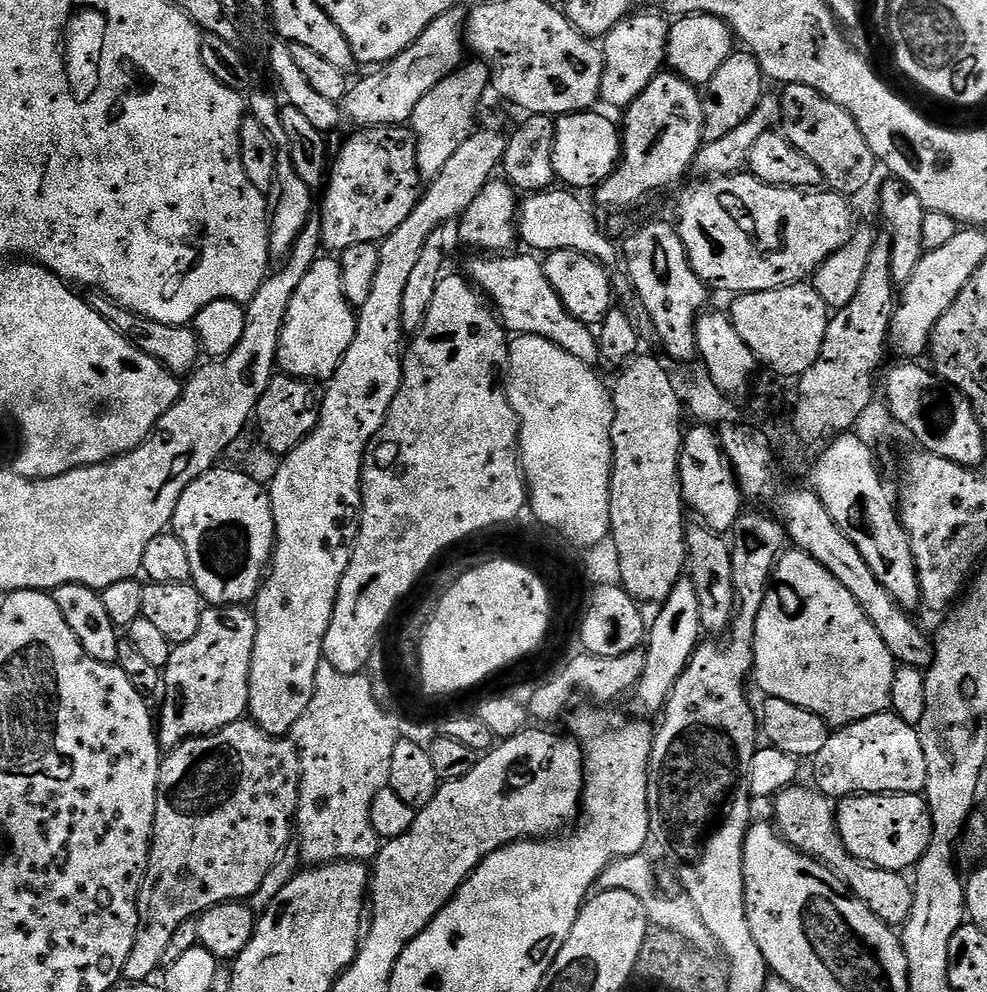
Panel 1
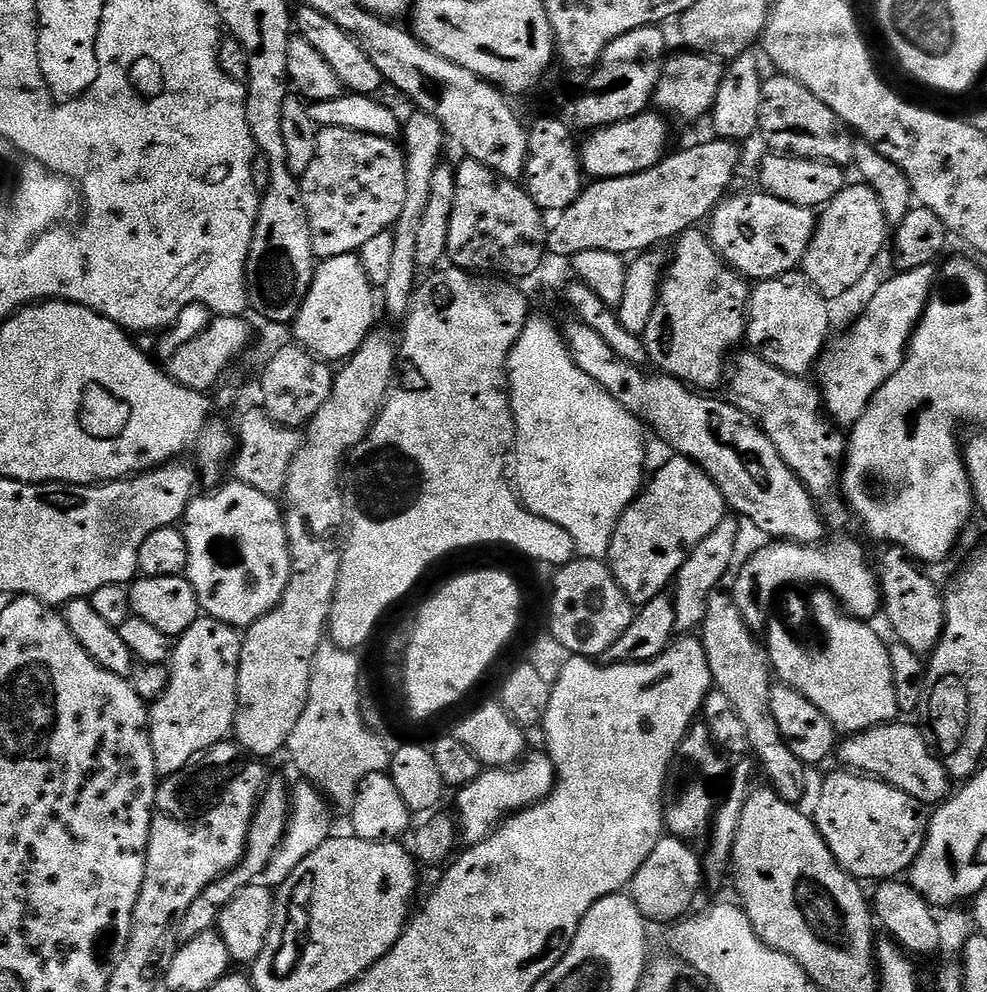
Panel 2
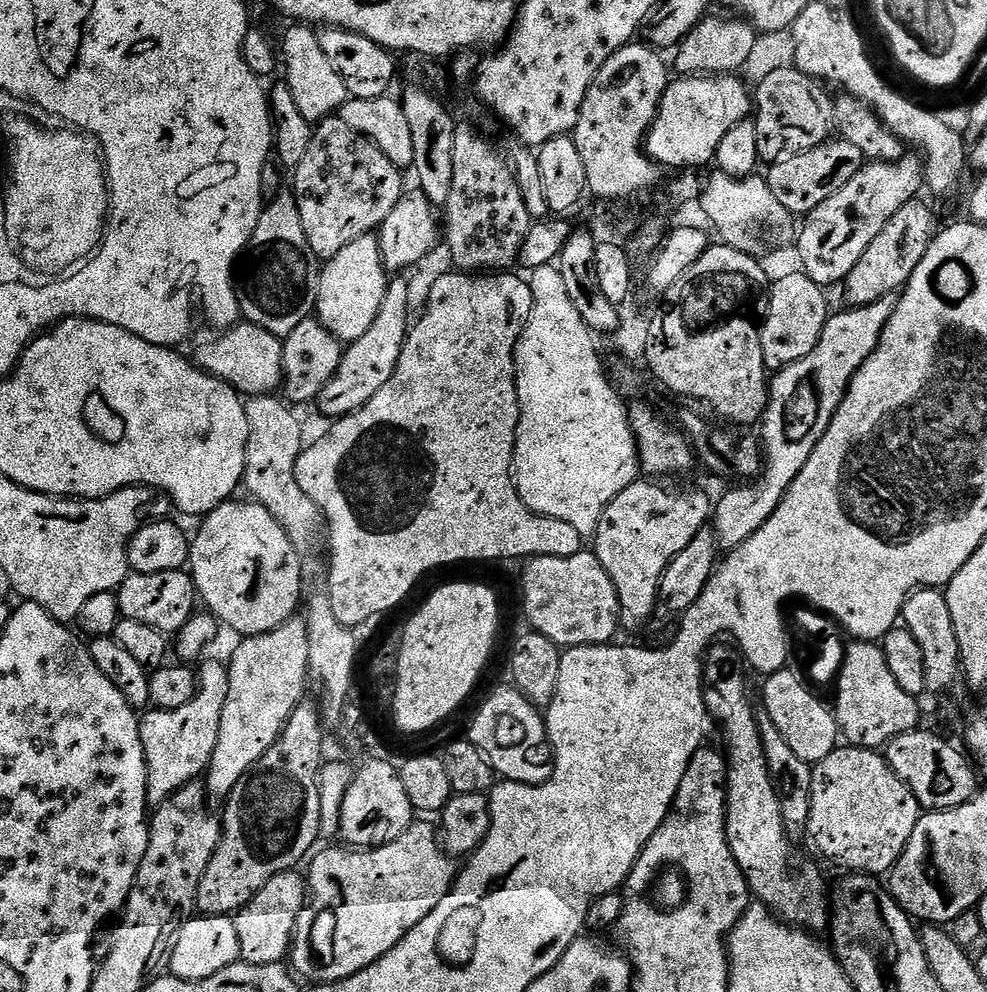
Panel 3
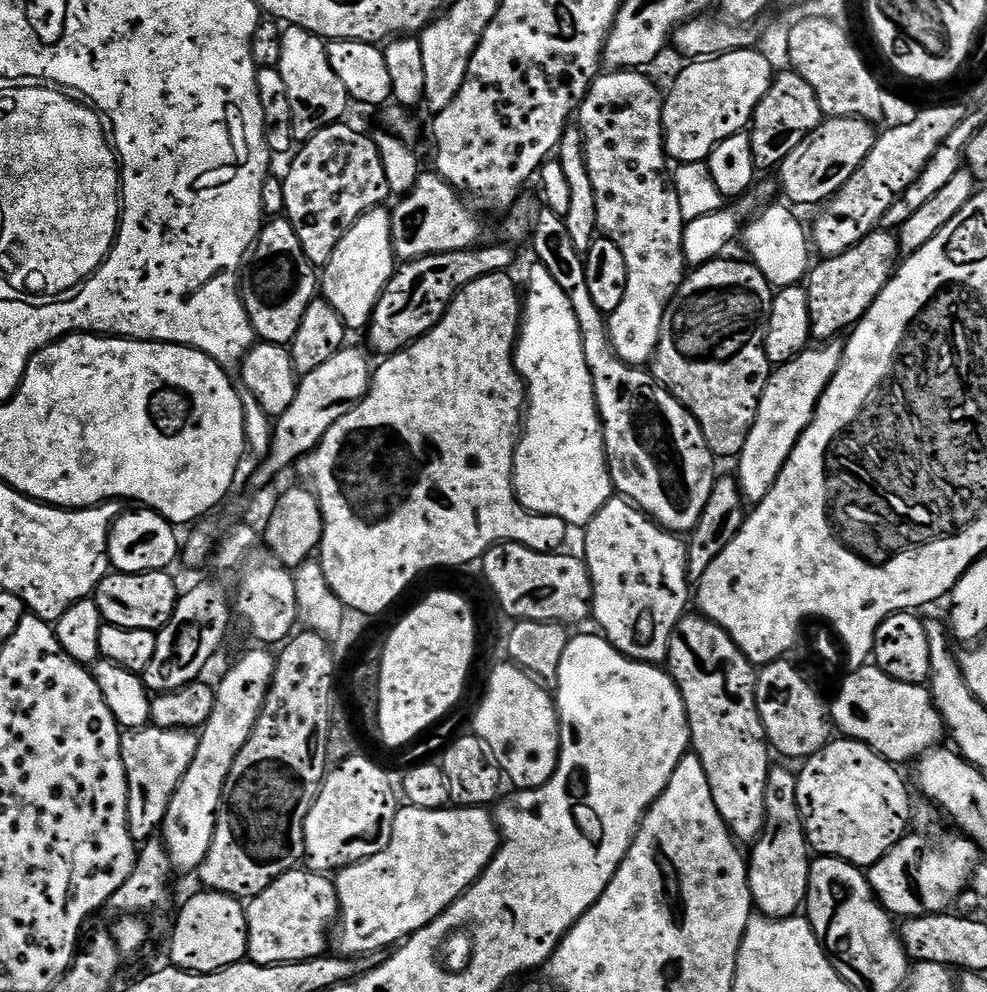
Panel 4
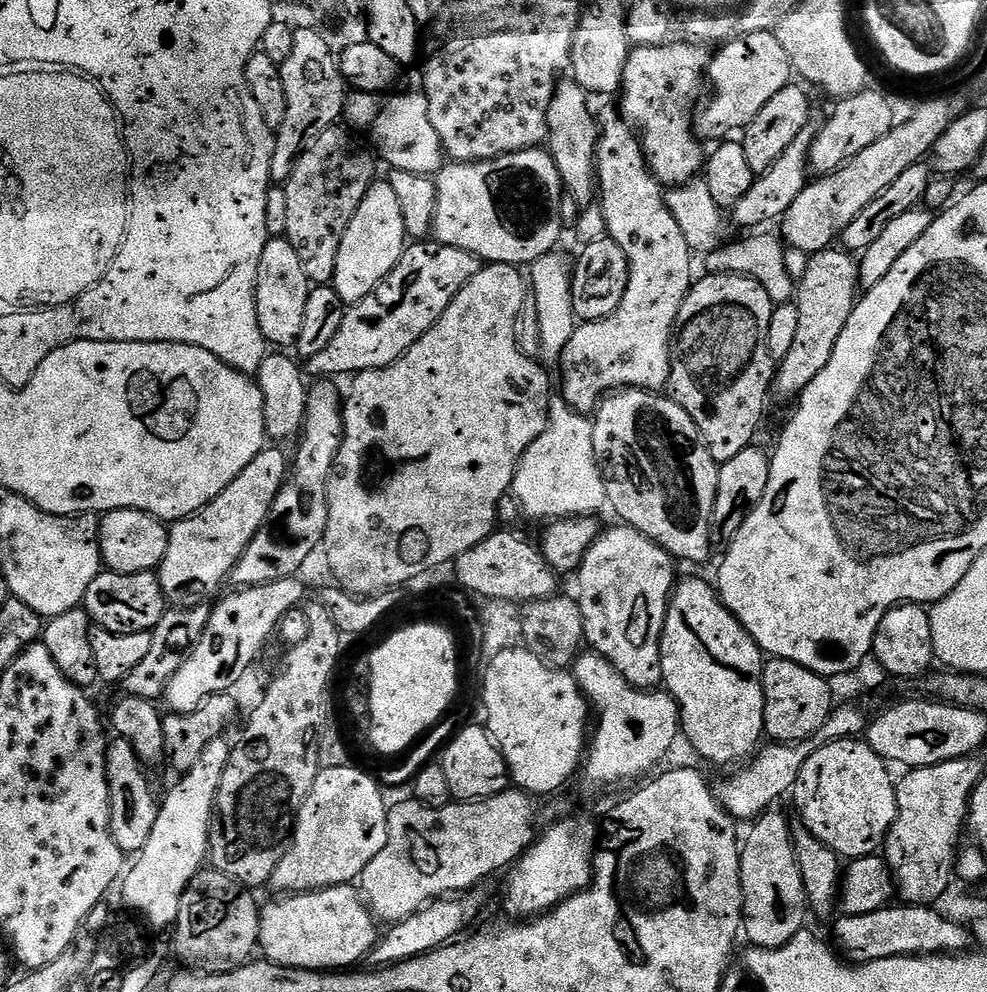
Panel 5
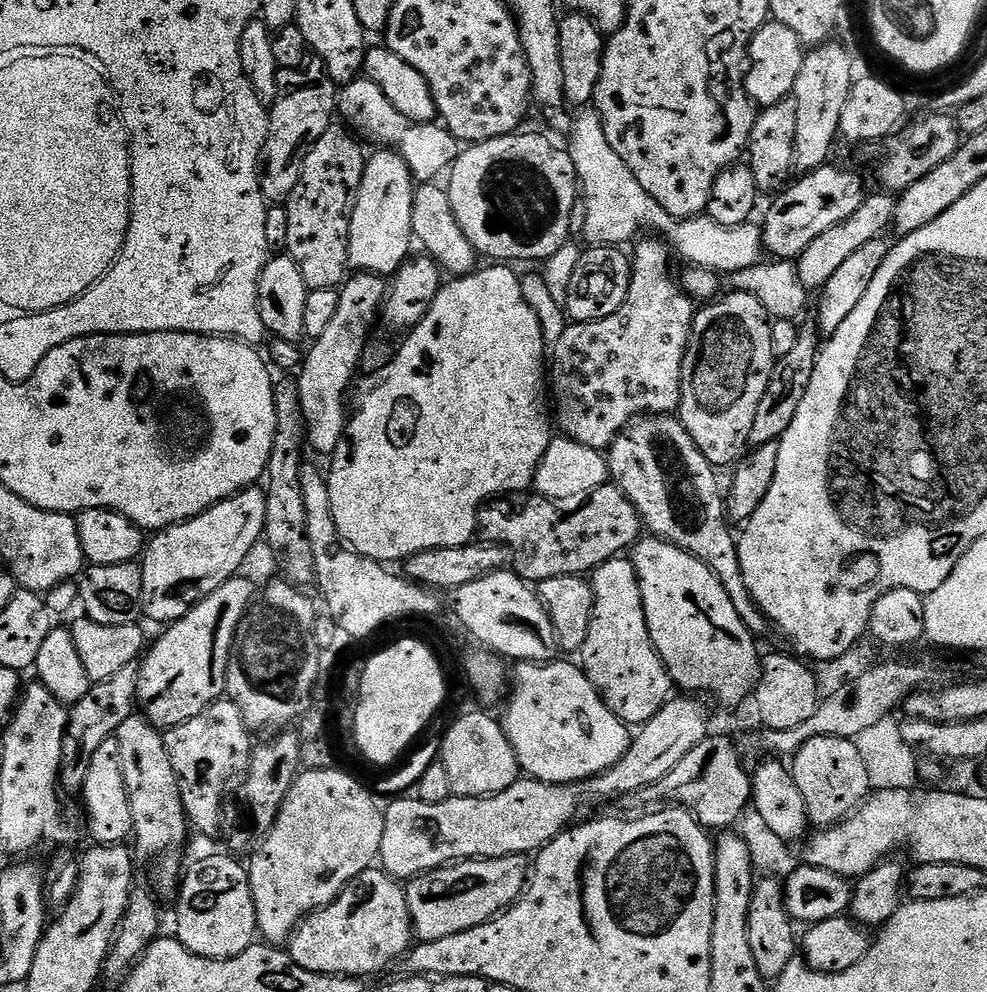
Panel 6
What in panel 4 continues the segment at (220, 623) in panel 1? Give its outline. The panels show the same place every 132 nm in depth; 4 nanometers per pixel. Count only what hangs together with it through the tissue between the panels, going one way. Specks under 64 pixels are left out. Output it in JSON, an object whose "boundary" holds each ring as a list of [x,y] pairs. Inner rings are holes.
{"boundary":[[[129,728],[121,731],[122,766],[126,766],[128,779],[128,821],[130,834],[137,842],[147,842],[163,829],[166,810],[170,806],[170,798],[174,798],[174,790],[178,790],[178,782],[182,782],[186,770],[190,770],[190,762],[194,762],[194,753],[198,750],[199,735],[186,728]]]}

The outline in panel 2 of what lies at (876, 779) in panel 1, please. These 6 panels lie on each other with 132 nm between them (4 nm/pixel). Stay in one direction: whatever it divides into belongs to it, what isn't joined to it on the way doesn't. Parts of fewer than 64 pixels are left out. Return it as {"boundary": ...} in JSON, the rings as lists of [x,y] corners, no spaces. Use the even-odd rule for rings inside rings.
{"boundary":[[[900,723],[880,724],[876,728],[854,732],[841,739],[838,744],[838,756],[840,752],[840,760],[844,763],[841,765],[853,772],[885,780],[890,786],[913,796],[921,806],[939,806],[953,791],[953,781],[940,757],[930,747],[925,733]]]}

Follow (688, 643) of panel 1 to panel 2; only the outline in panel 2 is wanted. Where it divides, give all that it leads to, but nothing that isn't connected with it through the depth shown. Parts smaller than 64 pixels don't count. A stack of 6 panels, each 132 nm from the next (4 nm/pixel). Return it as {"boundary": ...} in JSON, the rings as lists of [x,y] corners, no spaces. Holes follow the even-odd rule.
{"boundary":[[[725,518],[718,522],[718,527],[712,533],[706,534],[702,542],[686,558],[674,577],[674,589],[671,593],[674,602],[674,618],[677,629],[684,634],[692,634],[699,629],[706,618],[706,606],[710,602],[712,593],[721,587],[724,575],[731,573],[732,559],[736,556],[736,543],[740,540],[741,521],[736,518]]]}

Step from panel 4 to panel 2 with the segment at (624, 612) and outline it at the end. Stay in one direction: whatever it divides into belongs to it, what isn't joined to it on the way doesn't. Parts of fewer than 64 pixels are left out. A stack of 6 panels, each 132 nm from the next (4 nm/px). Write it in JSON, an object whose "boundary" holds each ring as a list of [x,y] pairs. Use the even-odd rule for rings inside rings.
{"boundary":[[[673,455],[671,459],[653,476],[651,473],[646,487],[622,514],[612,535],[610,550],[606,557],[606,563],[611,568],[618,586],[622,586],[626,598],[633,606],[645,604],[650,602],[650,598],[661,595],[667,589],[664,587],[667,584],[669,587],[673,583],[676,573],[686,562],[689,554],[700,545],[702,538],[706,538],[706,534],[712,533],[718,527],[718,522],[726,518],[724,496],[708,474],[685,456]]]}

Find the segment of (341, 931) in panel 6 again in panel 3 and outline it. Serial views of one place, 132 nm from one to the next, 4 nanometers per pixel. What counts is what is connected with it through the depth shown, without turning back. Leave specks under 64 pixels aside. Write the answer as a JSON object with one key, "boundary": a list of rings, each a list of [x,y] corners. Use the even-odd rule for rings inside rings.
{"boundary":[[[293,870],[270,878],[270,882],[266,882],[266,886],[258,890],[248,907],[235,913],[240,960],[243,963],[279,964],[289,955],[296,934],[298,914],[306,903],[306,880],[298,873],[299,871]]]}

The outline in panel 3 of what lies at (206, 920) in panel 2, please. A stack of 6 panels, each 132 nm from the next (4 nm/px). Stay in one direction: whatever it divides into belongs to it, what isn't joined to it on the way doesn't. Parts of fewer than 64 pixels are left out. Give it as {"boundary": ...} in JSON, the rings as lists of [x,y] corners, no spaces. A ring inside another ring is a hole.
{"boundary":[[[301,702],[297,705],[274,746],[270,746],[270,750],[258,758],[256,765],[242,777],[238,786],[234,786],[228,799],[223,801],[220,845],[206,866],[206,874],[202,874],[202,882],[198,882],[196,912],[199,915],[232,916],[241,912],[248,907],[258,890],[270,882],[270,878],[293,871],[297,867],[296,863],[317,847],[316,840],[320,836],[320,792],[316,777],[320,774],[322,763],[320,751],[324,748],[320,724],[322,725],[322,713],[315,703]]]}

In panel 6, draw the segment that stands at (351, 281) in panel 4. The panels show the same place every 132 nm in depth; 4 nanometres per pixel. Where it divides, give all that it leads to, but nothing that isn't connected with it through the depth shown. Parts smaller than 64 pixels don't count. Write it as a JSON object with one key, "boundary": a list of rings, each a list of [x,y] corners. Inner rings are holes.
{"boundary":[[[376,150],[368,156],[368,165],[362,174],[362,186],[354,206],[350,222],[350,242],[348,243],[348,262],[353,269],[374,272],[377,276],[391,277],[409,259],[408,251],[414,248],[412,235],[412,194],[414,177],[399,153],[393,150]]]}

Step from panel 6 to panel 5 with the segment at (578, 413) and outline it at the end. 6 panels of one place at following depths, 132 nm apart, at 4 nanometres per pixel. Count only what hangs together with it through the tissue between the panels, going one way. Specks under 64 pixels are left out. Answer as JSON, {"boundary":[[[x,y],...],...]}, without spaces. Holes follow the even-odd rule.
{"boundary":[[[623,115],[608,116],[599,121],[600,125],[600,141],[596,147],[596,174],[598,177],[598,198],[599,207],[604,212],[605,224],[607,227],[607,235],[617,244],[622,246],[622,250],[628,259],[628,285],[626,286],[626,294],[622,294],[622,302],[618,302],[618,310],[614,310],[614,314],[610,314],[605,320],[586,320],[577,323],[574,334],[570,338],[570,342],[566,344],[563,354],[558,361],[560,367],[560,384],[558,380],[558,388],[564,391],[563,400],[575,412],[581,414],[595,413],[600,407],[601,400],[609,394],[615,394],[626,388],[643,388],[645,392],[660,392],[667,389],[668,379],[670,378],[670,370],[672,369],[672,341],[676,330],[676,319],[678,318],[678,310],[682,310],[682,302],[686,302],[688,291],[693,286],[694,275],[692,276],[692,259],[694,253],[688,247],[686,242],[686,234],[682,230],[682,226],[678,226],[678,222],[674,222],[674,214],[668,209],[665,189],[662,187],[655,174],[650,170],[648,160],[644,156],[644,145],[640,143],[639,135],[635,128],[624,119]]]}

